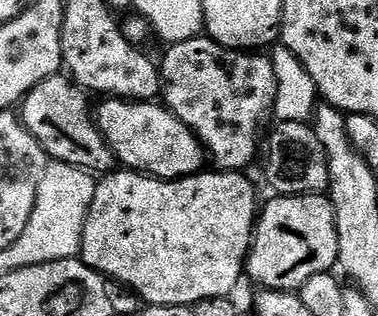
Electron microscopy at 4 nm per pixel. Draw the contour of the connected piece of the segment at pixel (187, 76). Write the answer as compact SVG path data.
M198 35L187 39L186 41L174 41L168 46L169 49L162 57L159 57L159 68L161 71L161 97L163 98L163 104L165 108L170 109L177 118L183 123L187 123L187 127L193 134L199 138L202 145L205 146L205 152L208 160L213 161L218 170L221 171L245 171L248 170L248 165L252 163L257 157L257 144L262 144L263 133L261 137L261 128L264 127L268 121L274 120L273 108L275 107L275 91L277 90L277 84L275 83L275 67L272 60L268 56L258 55L253 51L242 51L240 49L225 49L220 43L214 41L212 37L208 35Z

